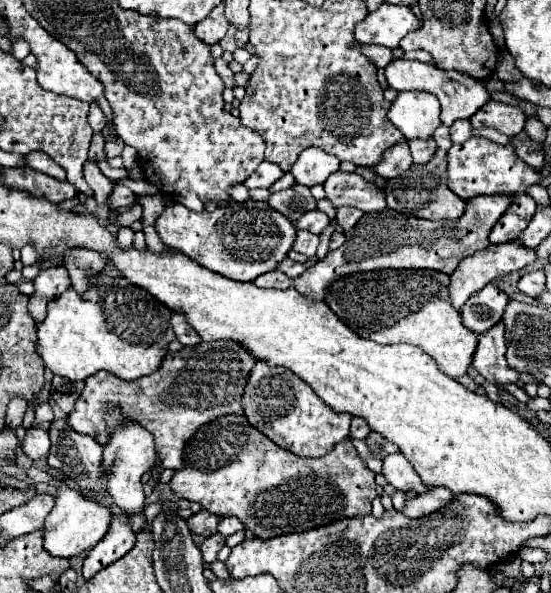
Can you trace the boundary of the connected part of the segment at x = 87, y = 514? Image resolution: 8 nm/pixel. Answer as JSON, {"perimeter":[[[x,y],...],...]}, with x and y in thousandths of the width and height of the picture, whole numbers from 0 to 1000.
{"perimeter":[[[73,796],[76,806],[62,806],[69,813],[87,813],[94,820],[105,823],[105,840],[102,840],[102,853],[91,863],[91,874],[83,874],[83,907],[80,907],[80,921],[91,934],[98,938],[116,938],[116,941],[134,941],[145,931],[171,924],[200,894],[200,880],[203,880],[203,860],[200,853],[189,853],[185,847],[178,847],[178,840],[167,836],[152,836],[145,826],[123,823],[113,813],[94,809],[83,796]]]}

